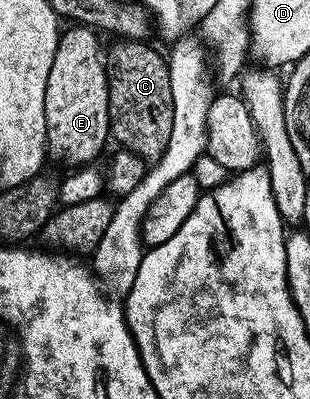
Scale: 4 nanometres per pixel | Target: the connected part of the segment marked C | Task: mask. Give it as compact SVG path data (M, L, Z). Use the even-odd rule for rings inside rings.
M118 39L113 42L115 45L109 46L108 52L105 54L106 78L110 81L110 136L116 142L119 141L123 150L135 153L147 163L159 161L164 155L164 147L168 147L168 139L172 139L172 115L174 114L174 100L172 99L172 87L170 86L170 67L165 56L162 57L156 50L146 41L131 41L129 39Z

